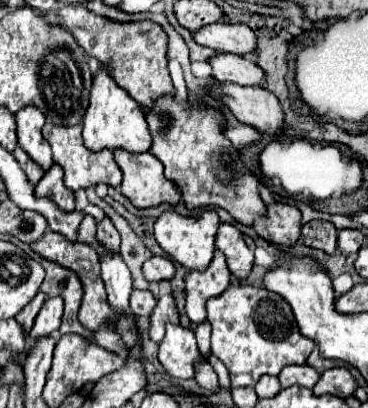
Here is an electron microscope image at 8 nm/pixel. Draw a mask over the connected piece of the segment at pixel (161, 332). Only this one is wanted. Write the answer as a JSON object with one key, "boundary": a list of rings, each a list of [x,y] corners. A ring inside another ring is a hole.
{"boundary":[[[165,294],[157,300],[157,306],[151,314],[151,330],[149,330],[149,336],[155,340],[155,342],[161,342],[163,336],[165,336],[165,324],[167,322],[175,322],[179,316],[177,312],[177,300],[173,294]]]}

